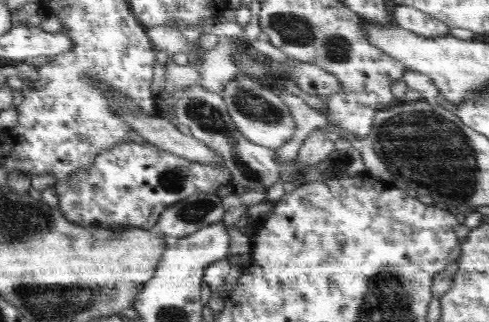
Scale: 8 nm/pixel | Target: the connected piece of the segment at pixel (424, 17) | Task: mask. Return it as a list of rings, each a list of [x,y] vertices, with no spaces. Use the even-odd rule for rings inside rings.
[[[396,5],[393,12],[395,24],[425,38],[441,38],[449,36],[449,27],[424,12],[406,5]]]

